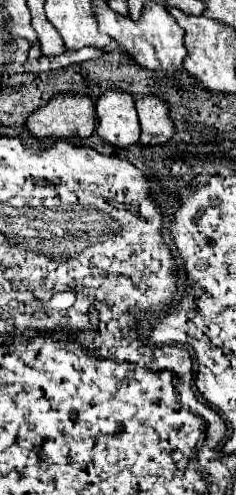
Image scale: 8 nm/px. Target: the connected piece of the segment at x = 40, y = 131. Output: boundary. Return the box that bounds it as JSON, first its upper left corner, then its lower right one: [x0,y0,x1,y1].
[27,94,95,138]

